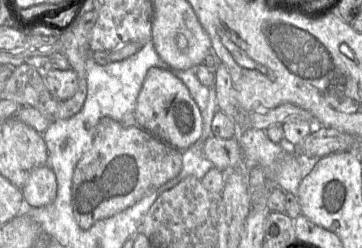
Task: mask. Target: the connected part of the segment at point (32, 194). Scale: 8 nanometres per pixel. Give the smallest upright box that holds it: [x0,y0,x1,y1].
[21,165,57,207]

